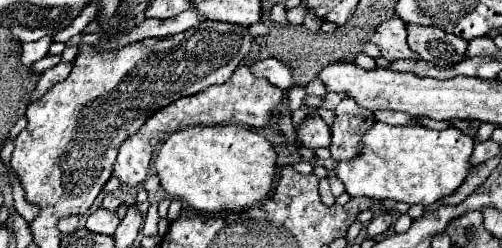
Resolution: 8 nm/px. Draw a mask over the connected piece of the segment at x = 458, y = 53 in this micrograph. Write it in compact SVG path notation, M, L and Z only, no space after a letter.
M406 25L406 31L408 45L416 55L420 55L420 59L432 63L436 59L436 63L448 67L466 59L468 43L456 35L450 35L438 27L422 27L422 25Z

